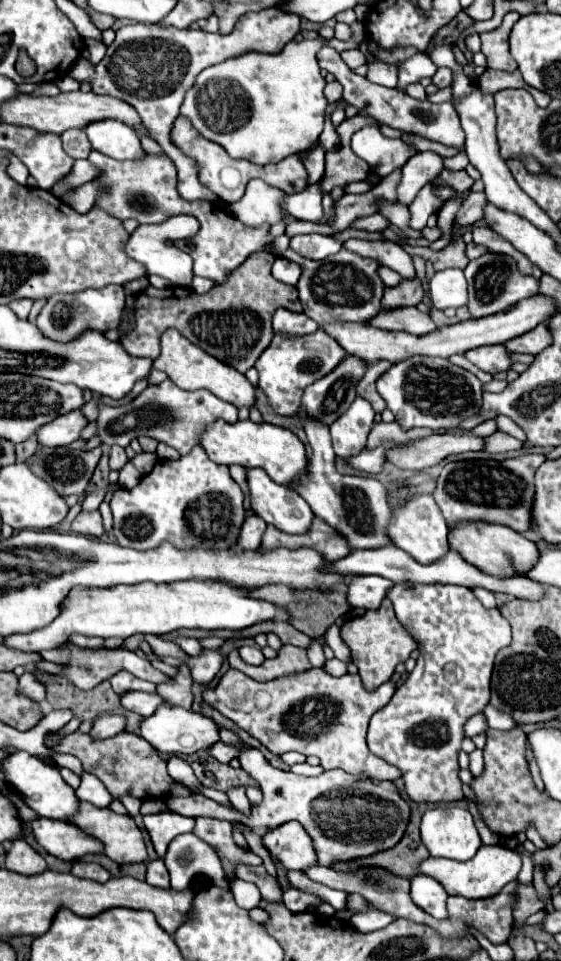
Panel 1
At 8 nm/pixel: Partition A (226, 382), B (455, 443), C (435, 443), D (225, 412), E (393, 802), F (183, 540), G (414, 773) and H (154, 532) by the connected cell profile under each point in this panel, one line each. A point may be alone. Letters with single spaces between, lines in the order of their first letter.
A
B C
D
E
F H
G

